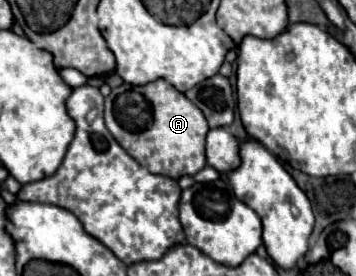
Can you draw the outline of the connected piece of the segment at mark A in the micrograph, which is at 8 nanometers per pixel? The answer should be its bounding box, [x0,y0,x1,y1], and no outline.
[105,79,209,179]

